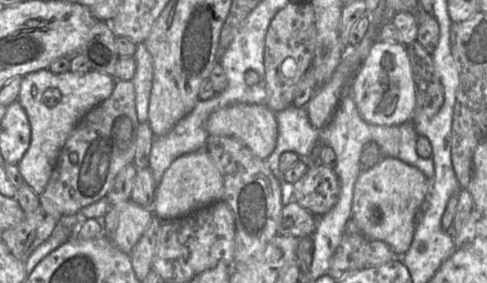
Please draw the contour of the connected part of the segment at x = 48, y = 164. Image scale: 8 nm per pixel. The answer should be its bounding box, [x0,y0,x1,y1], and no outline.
[17,69,115,195]

